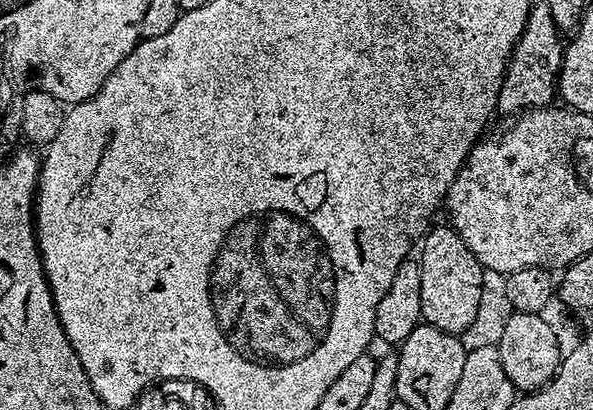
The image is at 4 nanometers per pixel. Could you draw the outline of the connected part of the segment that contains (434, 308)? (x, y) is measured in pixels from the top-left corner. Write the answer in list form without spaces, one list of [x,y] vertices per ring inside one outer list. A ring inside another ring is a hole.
[[[449,225],[430,228],[420,242],[421,257],[421,321],[444,333],[462,335],[478,312],[483,275],[479,259],[471,255],[471,247]]]

